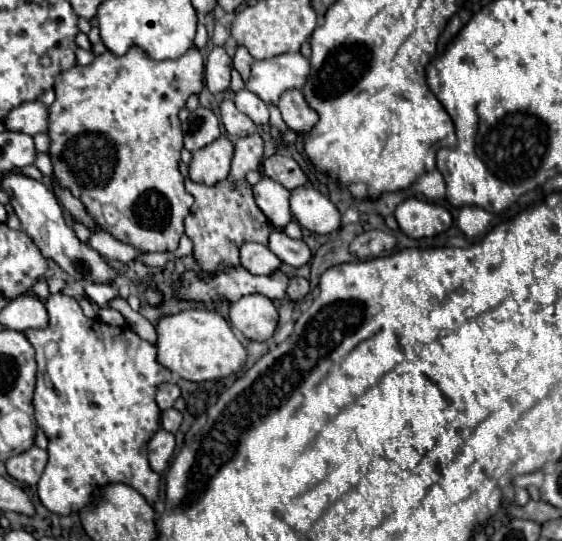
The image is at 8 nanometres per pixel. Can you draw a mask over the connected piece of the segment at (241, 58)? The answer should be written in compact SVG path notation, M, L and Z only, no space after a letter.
M237 46L235 56L233 56L233 66L241 74L243 80L247 80L247 74L251 74L251 62L253 62L253 56L243 46Z

